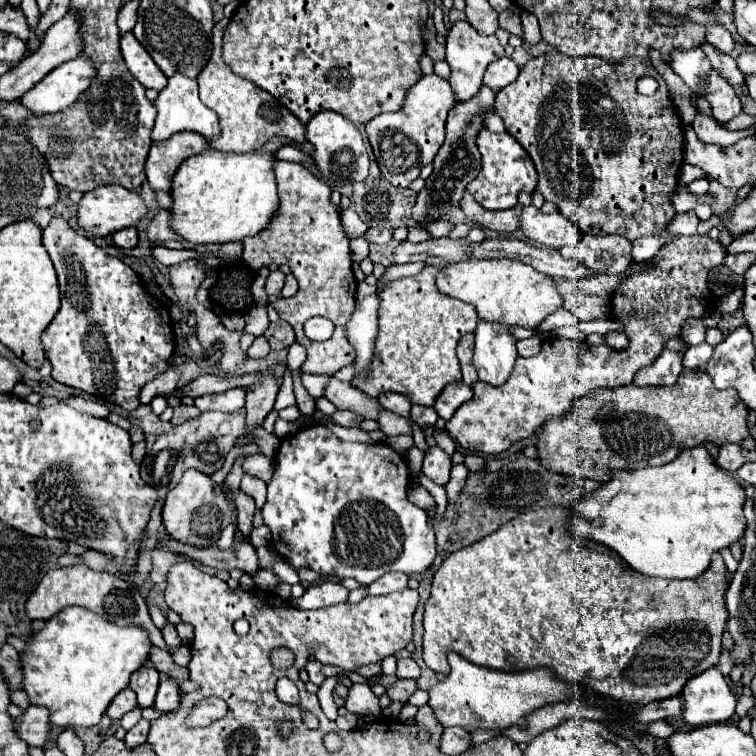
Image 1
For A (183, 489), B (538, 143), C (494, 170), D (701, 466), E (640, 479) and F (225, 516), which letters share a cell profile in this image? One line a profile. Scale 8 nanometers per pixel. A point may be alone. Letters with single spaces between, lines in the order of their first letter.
A F
B
C
D E

